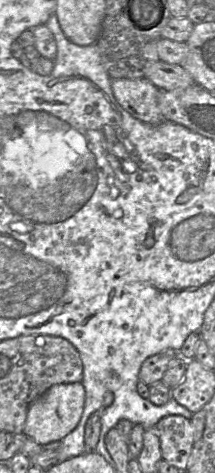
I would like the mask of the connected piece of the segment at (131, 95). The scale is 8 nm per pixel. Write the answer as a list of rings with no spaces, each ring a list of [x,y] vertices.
[[[112,79],[111,87],[117,103],[134,118],[150,125],[166,121],[158,106],[159,88],[149,80]]]

